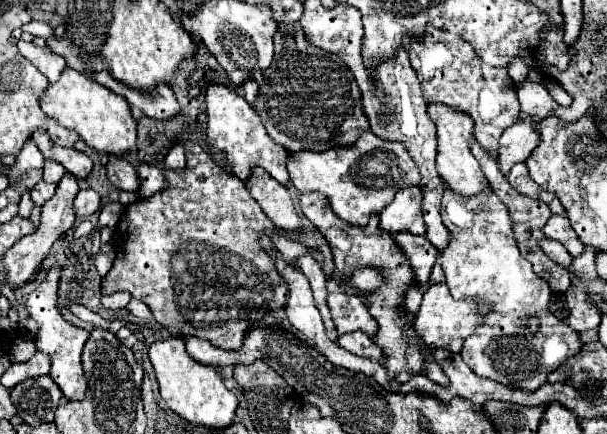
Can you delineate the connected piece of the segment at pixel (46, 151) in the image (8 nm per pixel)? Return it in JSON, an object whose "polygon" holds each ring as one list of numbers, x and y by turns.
{"polygon":[[36,131,32,135,32,139,36,141,38,149,42,151,42,155,46,159,52,159,56,163,60,163,68,173,72,173,76,179,86,179,92,171,92,159,86,153,80,153,76,149,64,149,60,145,52,145,48,135,44,131]]}

